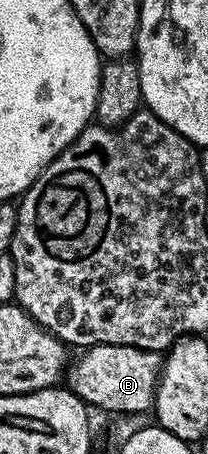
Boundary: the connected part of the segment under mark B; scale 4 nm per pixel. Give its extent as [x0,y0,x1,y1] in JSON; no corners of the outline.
[67,343,162,417]

